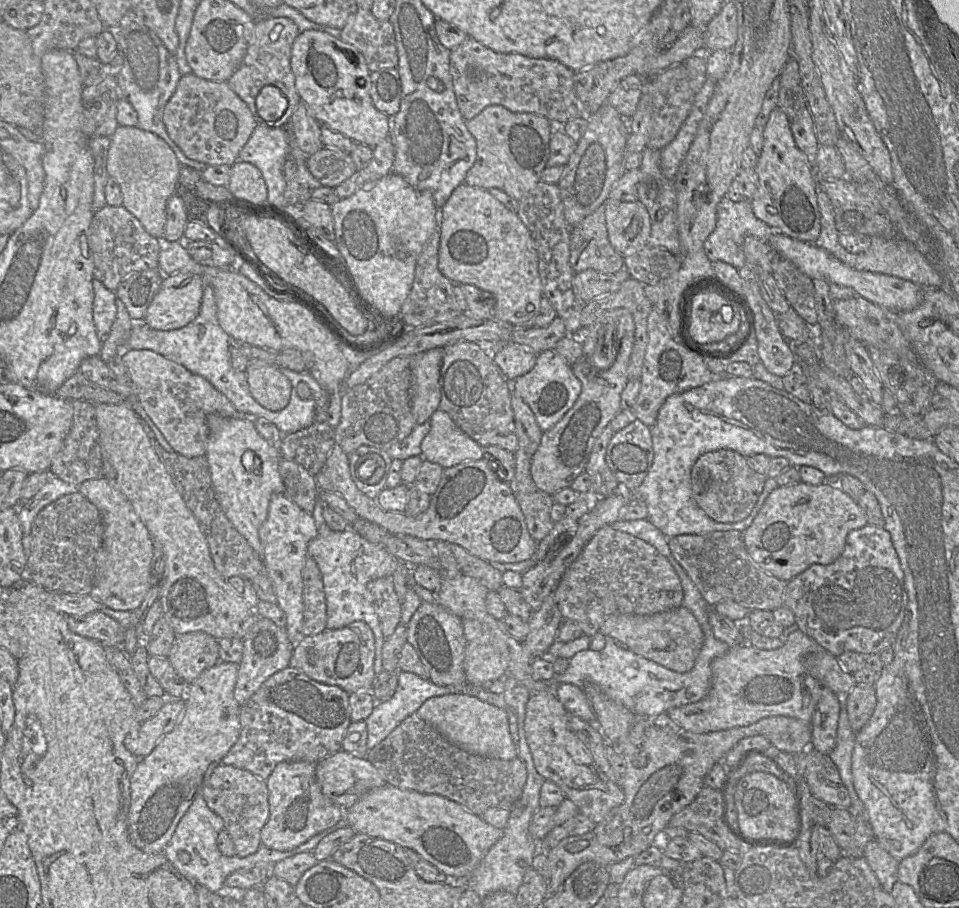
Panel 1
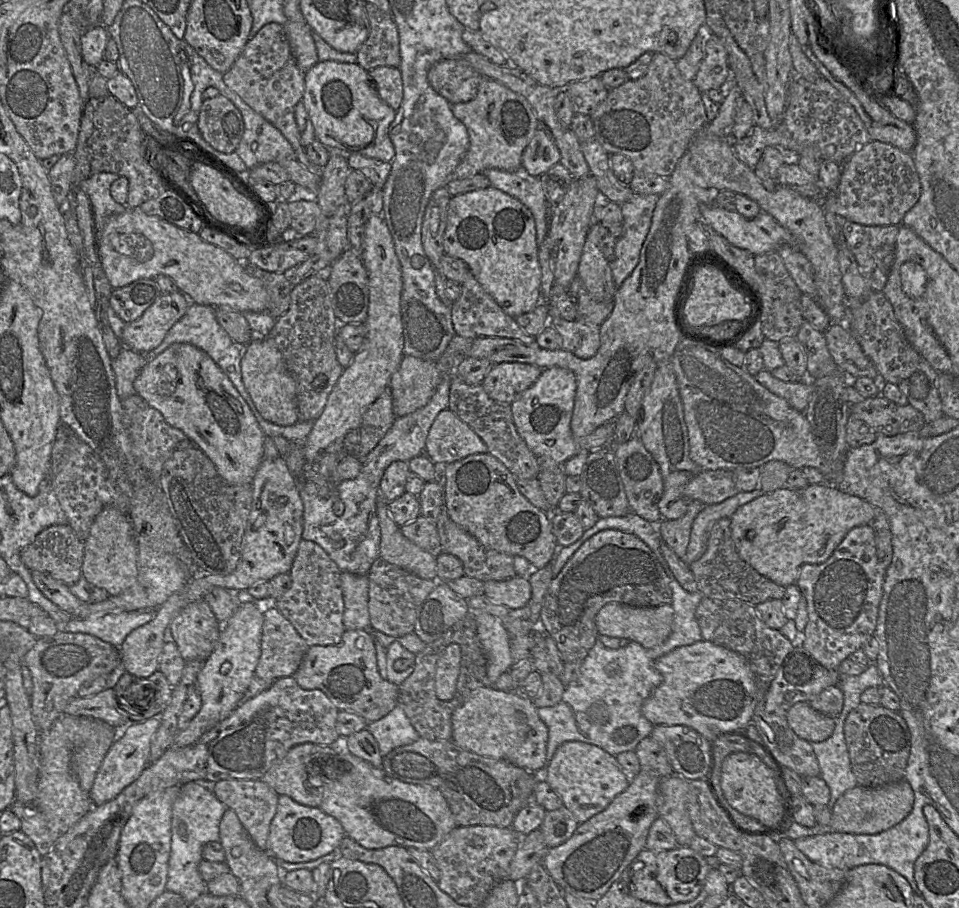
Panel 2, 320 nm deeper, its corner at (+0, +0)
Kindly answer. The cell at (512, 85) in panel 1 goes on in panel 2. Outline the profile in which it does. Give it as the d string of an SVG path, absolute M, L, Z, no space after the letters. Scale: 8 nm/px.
M448 58L436 62L428 71L432 88L450 104L471 101L477 94L483 76L463 58Z

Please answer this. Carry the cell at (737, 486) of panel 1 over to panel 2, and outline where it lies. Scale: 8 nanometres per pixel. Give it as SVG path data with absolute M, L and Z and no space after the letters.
M693 500L689 502L686 513L676 520L662 519L658 532L664 543L682 560L689 544L691 527L694 519L707 505Z

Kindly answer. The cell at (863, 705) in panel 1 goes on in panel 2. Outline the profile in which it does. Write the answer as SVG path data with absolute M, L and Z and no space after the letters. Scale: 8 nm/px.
M860 703L845 719L844 737L850 757L851 768L858 783L857 786L878 787L904 780L911 743L908 726L898 712L889 710L880 704L870 705Z

